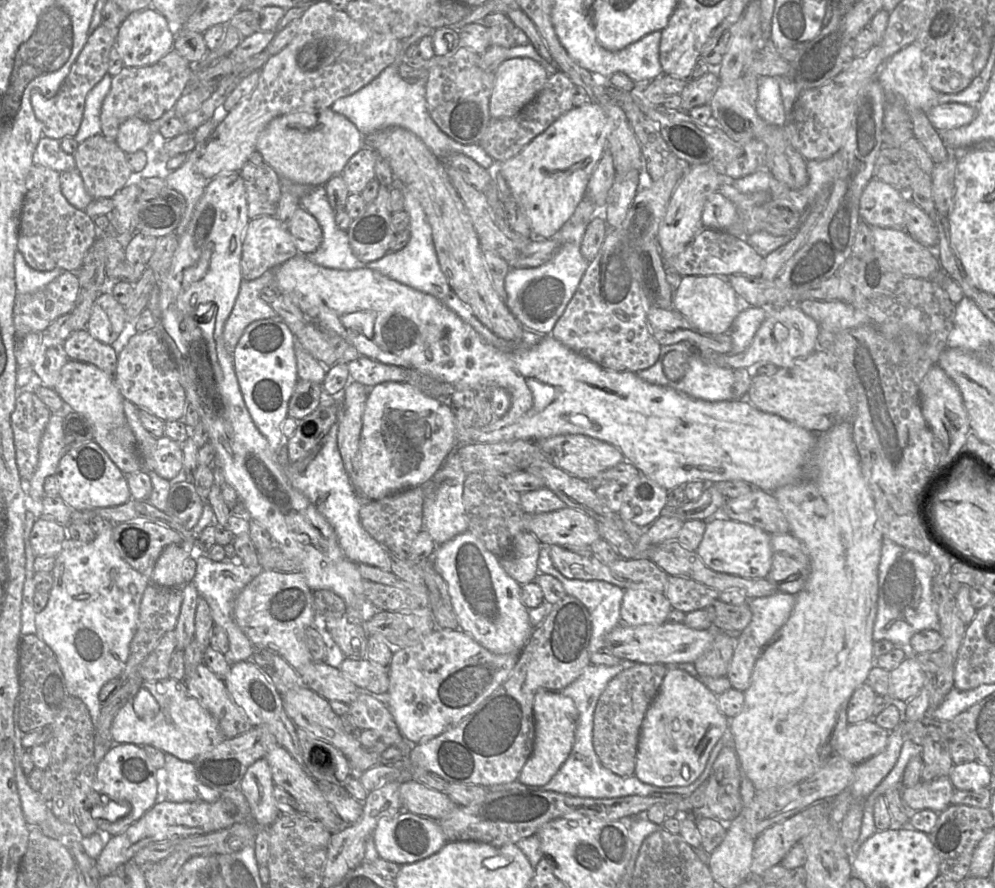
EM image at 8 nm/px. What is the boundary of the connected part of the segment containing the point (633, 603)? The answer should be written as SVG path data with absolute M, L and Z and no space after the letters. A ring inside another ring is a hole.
M646 588L624 590L620 607L622 624L660 625L667 621L672 606L663 592Z

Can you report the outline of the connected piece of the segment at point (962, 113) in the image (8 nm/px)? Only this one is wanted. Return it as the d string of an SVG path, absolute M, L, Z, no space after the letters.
M946 103L932 107L926 112L930 123L938 130L949 130L967 125L976 117L975 105Z

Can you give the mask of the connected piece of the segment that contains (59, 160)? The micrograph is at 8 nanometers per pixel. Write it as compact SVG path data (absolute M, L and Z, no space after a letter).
M44 136L40 139L33 154L33 164L56 170L59 173L76 169L74 156L62 150L60 140Z

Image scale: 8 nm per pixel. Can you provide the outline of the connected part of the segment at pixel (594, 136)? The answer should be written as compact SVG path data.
M589 102L560 116L519 154L500 163L500 173L507 182L513 198L527 216L532 234L536 237L553 238L573 215L585 196L594 169L606 151L608 133L609 123L604 111L598 104Z

